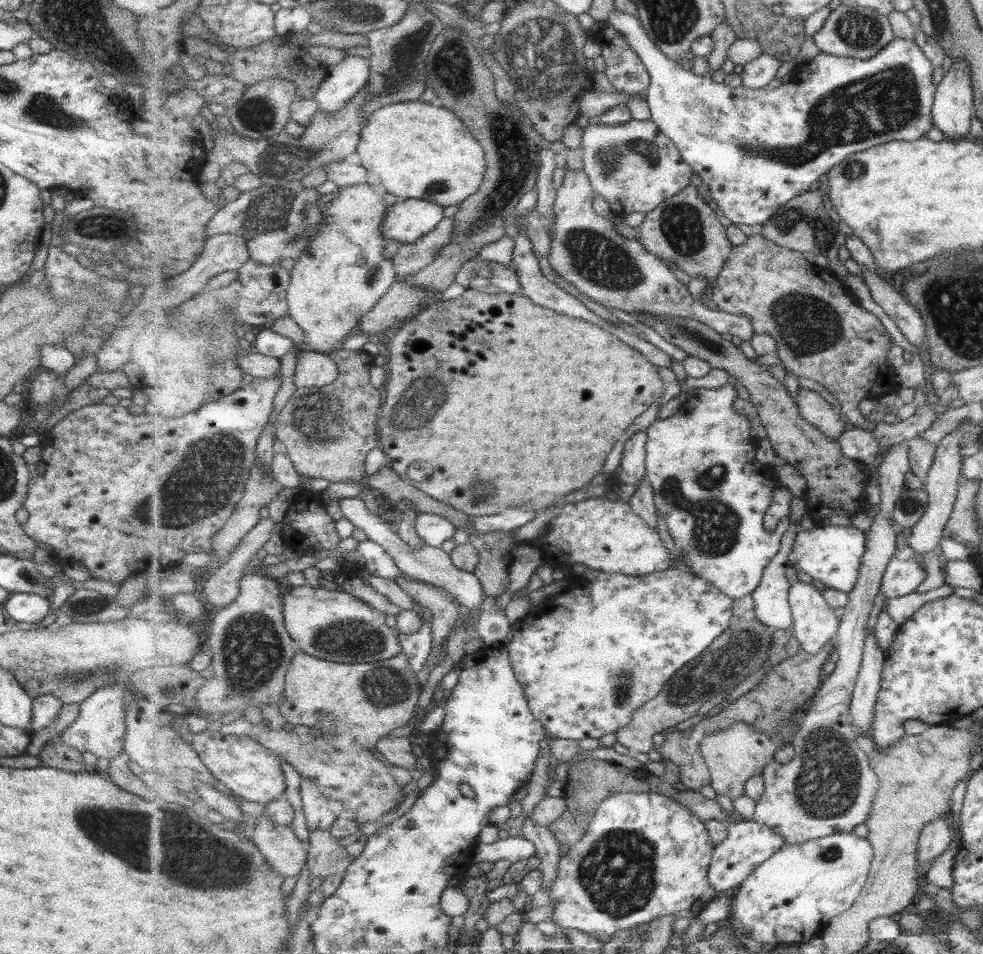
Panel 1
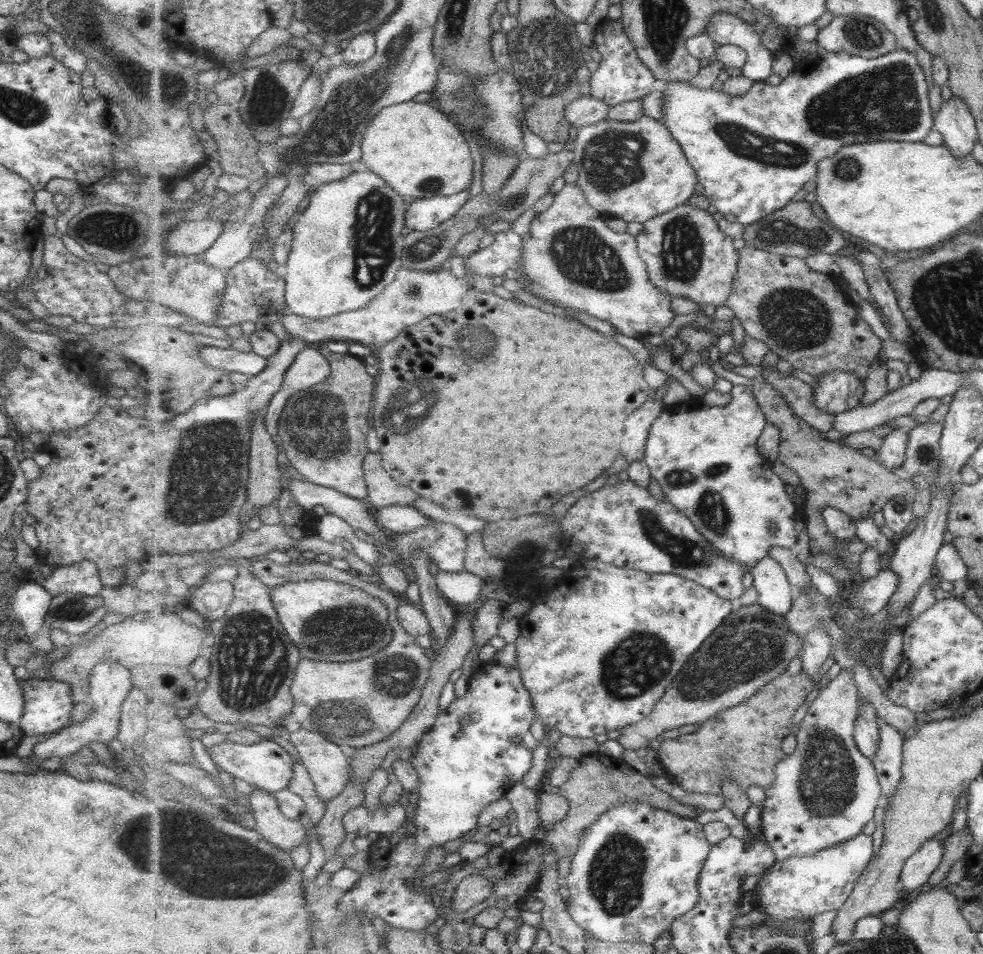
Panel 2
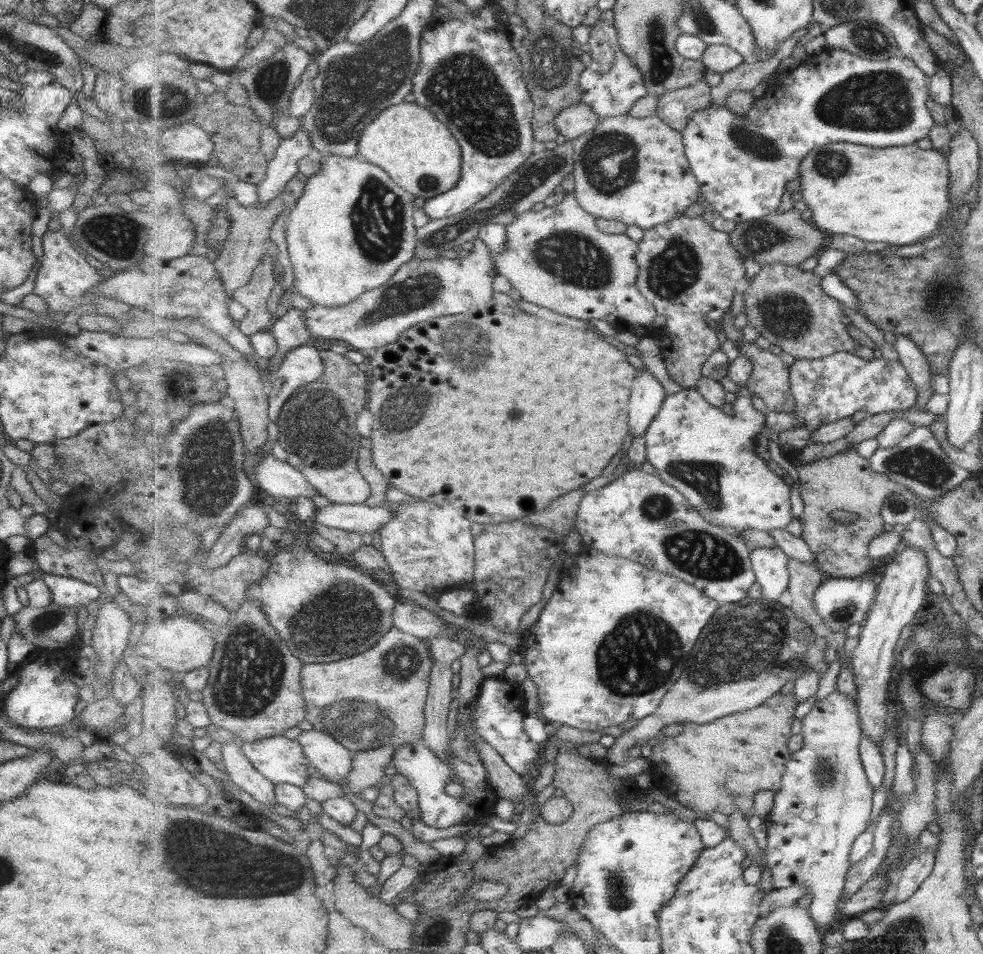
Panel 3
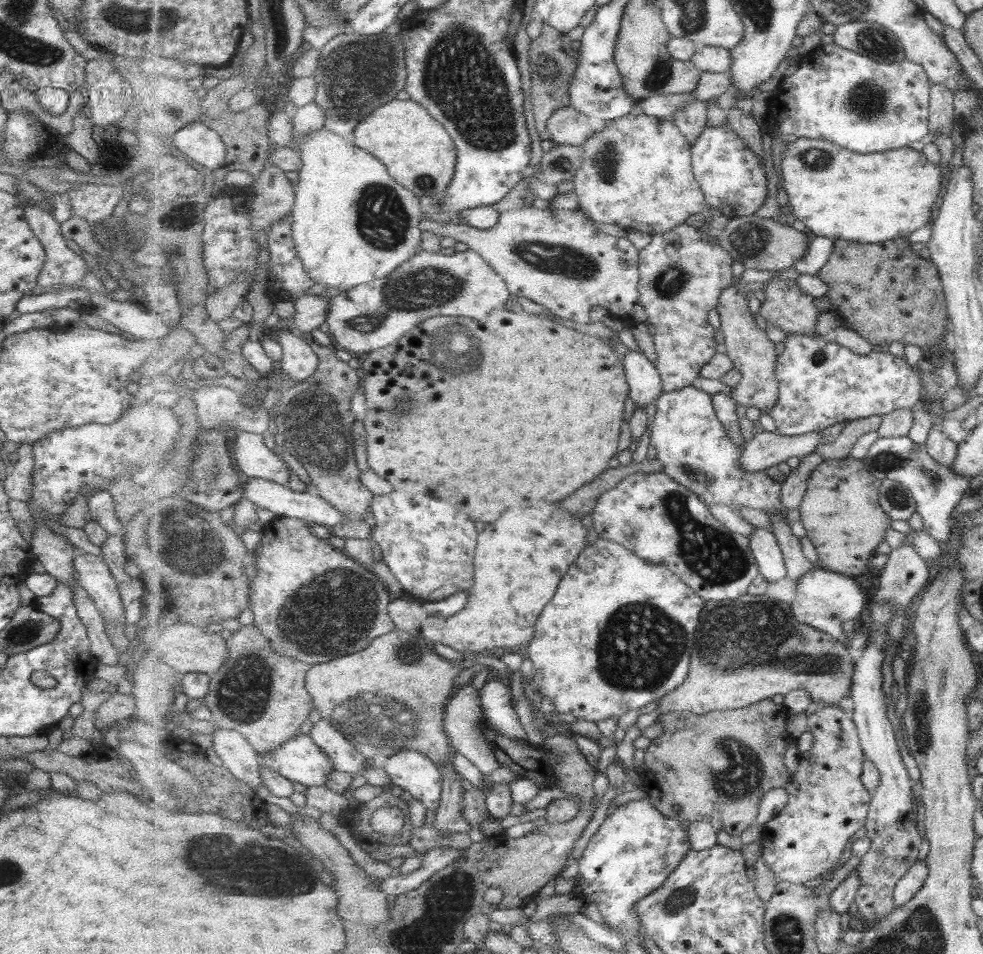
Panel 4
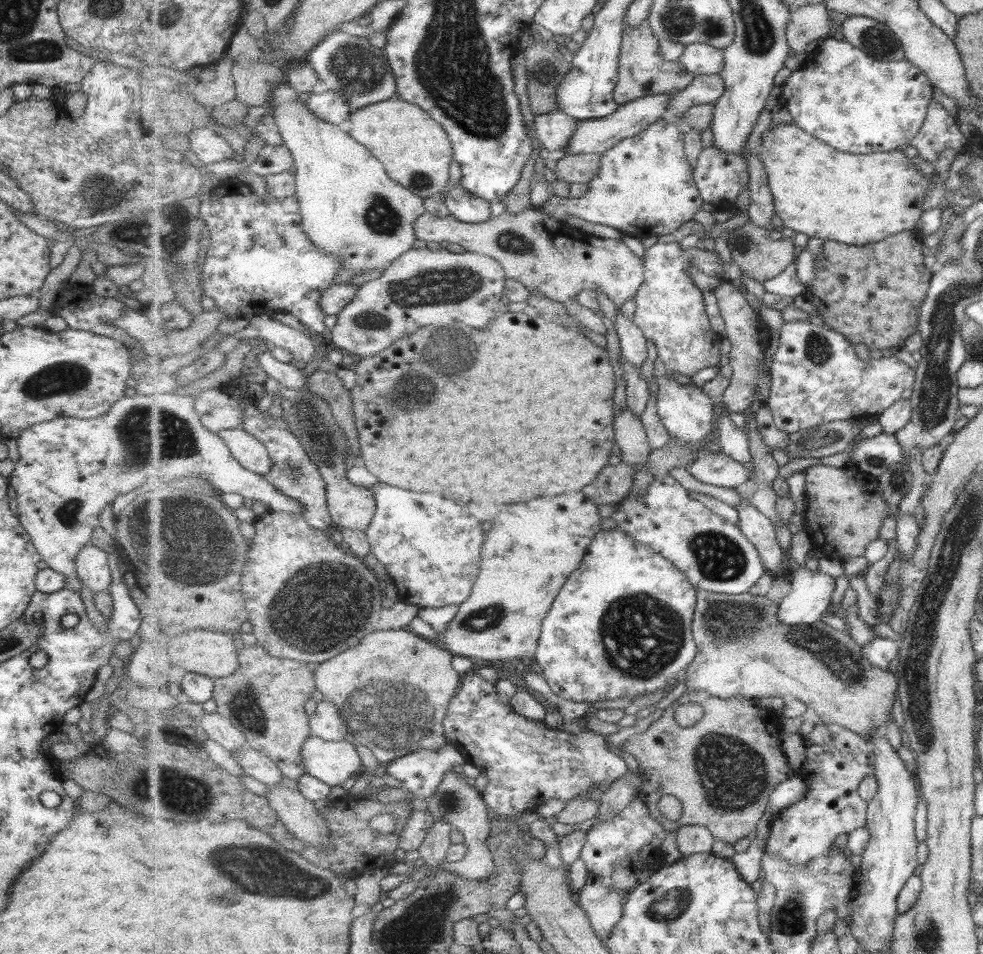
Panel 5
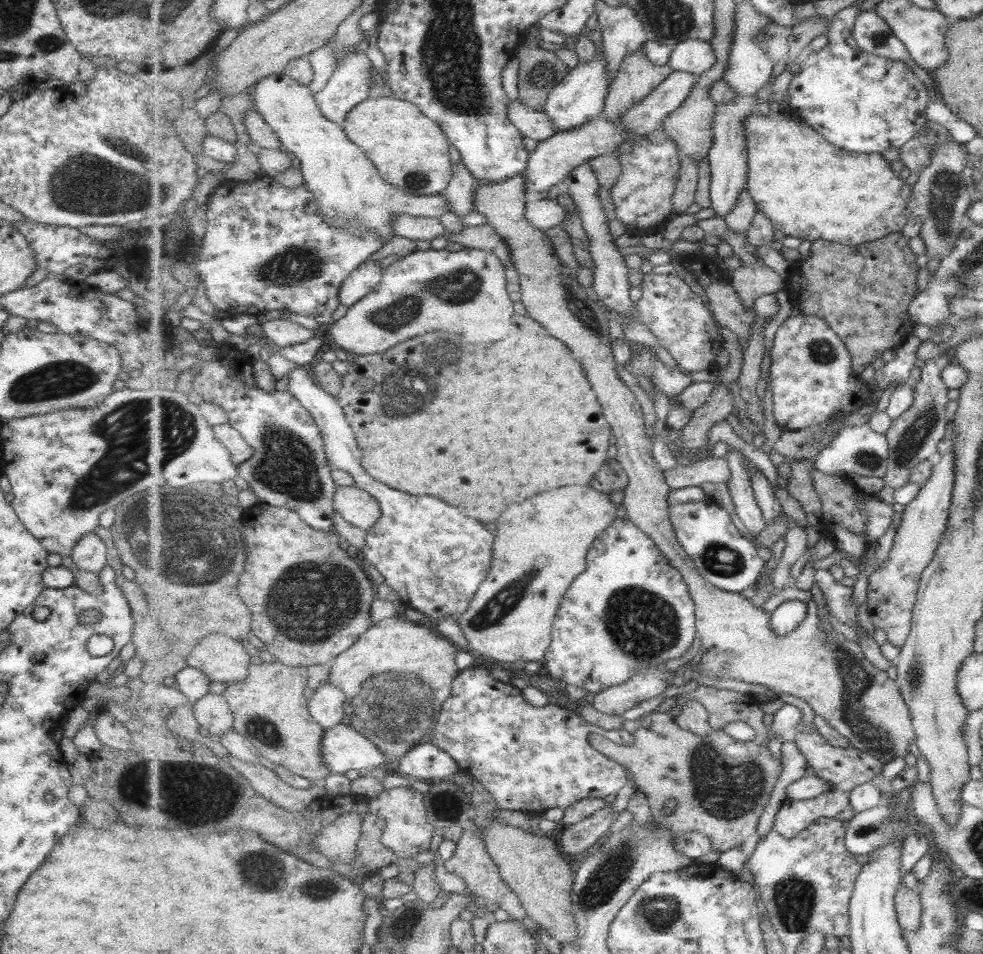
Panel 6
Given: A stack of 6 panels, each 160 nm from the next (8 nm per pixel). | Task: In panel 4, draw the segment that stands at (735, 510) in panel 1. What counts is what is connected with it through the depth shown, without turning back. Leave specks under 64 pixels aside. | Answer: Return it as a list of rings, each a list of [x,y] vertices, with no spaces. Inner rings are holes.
[[[688,386],[679,390],[663,393],[656,402],[656,414],[650,427],[650,442],[657,450],[657,458],[663,464],[663,473],[671,476],[675,482],[689,487],[707,506],[726,504],[739,512],[743,507],[751,507],[769,514],[781,515],[788,522],[788,510],[781,502],[782,484],[771,479],[766,471],[749,473],[743,469],[740,458],[744,444],[735,444],[728,430],[716,414],[711,394]]]

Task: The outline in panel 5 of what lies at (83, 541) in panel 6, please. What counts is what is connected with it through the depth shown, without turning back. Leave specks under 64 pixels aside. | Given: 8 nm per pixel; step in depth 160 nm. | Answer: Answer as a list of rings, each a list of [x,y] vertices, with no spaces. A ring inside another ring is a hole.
[[[91,544],[82,546],[76,554],[76,576],[93,593],[107,593],[110,583],[107,561],[107,553]]]

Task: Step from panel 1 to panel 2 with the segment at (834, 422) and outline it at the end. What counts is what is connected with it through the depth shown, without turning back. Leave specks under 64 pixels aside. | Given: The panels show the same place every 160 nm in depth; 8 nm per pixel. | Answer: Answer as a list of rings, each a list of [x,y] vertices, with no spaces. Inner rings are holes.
[[[765,365],[764,368],[765,381],[772,384],[785,397],[787,405],[797,417],[822,432],[834,428],[837,415],[821,411],[817,407],[814,387],[799,378],[793,378],[790,374],[779,372],[775,366]]]

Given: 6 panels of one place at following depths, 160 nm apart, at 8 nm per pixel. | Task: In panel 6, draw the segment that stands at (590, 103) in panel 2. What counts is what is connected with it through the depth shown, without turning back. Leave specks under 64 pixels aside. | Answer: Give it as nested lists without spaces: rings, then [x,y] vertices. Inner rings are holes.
[[[521,99],[509,103],[508,117],[525,137],[538,143],[559,133],[556,124],[544,110],[534,109]]]

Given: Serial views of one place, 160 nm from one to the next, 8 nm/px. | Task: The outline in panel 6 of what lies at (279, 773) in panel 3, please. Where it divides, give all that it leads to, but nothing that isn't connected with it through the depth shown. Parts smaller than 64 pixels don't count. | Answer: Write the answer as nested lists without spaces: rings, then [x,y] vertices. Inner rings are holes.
[[[347,722],[324,731],[322,755],[330,768],[330,774],[345,774],[349,770],[367,773],[372,768],[385,768],[389,771],[395,767],[388,762],[377,743]]]

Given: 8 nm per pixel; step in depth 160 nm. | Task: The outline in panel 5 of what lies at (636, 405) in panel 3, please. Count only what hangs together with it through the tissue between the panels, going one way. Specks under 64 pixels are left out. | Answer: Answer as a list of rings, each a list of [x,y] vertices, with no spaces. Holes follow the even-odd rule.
[[[615,306],[616,314],[616,333],[620,340],[622,357],[627,358],[629,364],[633,364],[639,370],[643,362],[649,358],[647,354],[647,338],[639,327],[625,313]]]

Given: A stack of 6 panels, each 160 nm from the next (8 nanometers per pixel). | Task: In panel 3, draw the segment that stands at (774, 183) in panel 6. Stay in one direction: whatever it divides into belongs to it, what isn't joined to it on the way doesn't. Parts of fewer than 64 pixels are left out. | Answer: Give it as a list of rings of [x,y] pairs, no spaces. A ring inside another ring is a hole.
[[[831,143],[812,150],[800,166],[800,193],[812,211],[815,226],[831,234],[850,234],[867,242],[886,242],[893,246],[913,244],[940,232],[948,210],[960,205],[949,200],[949,188],[951,175],[944,150],[924,150],[917,143],[887,148]]]

